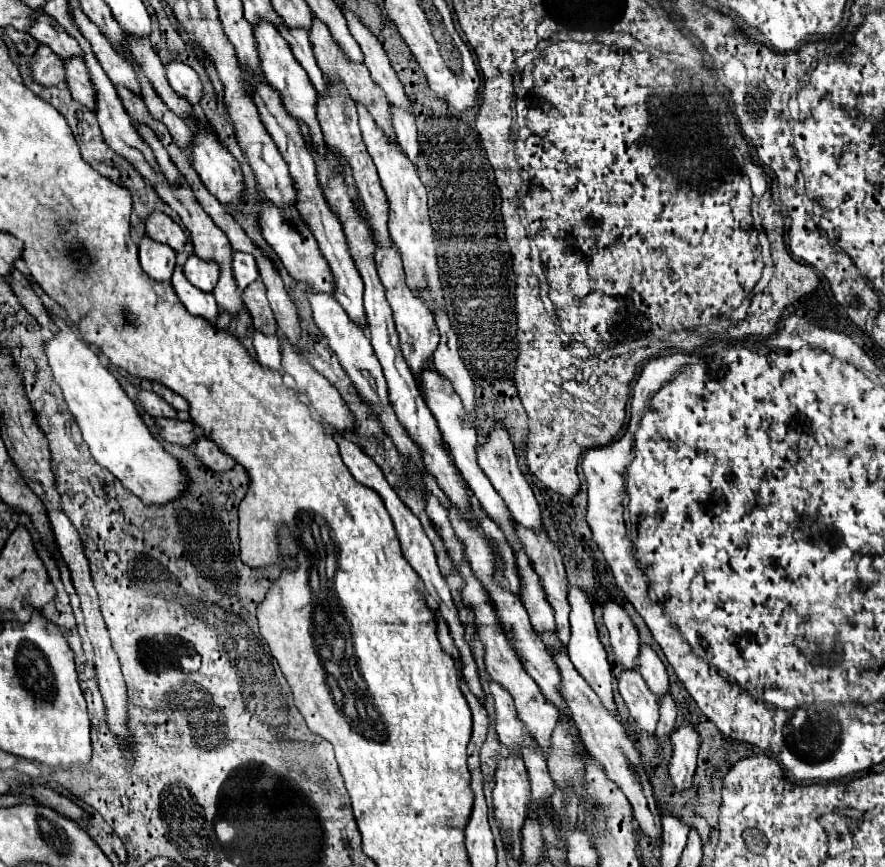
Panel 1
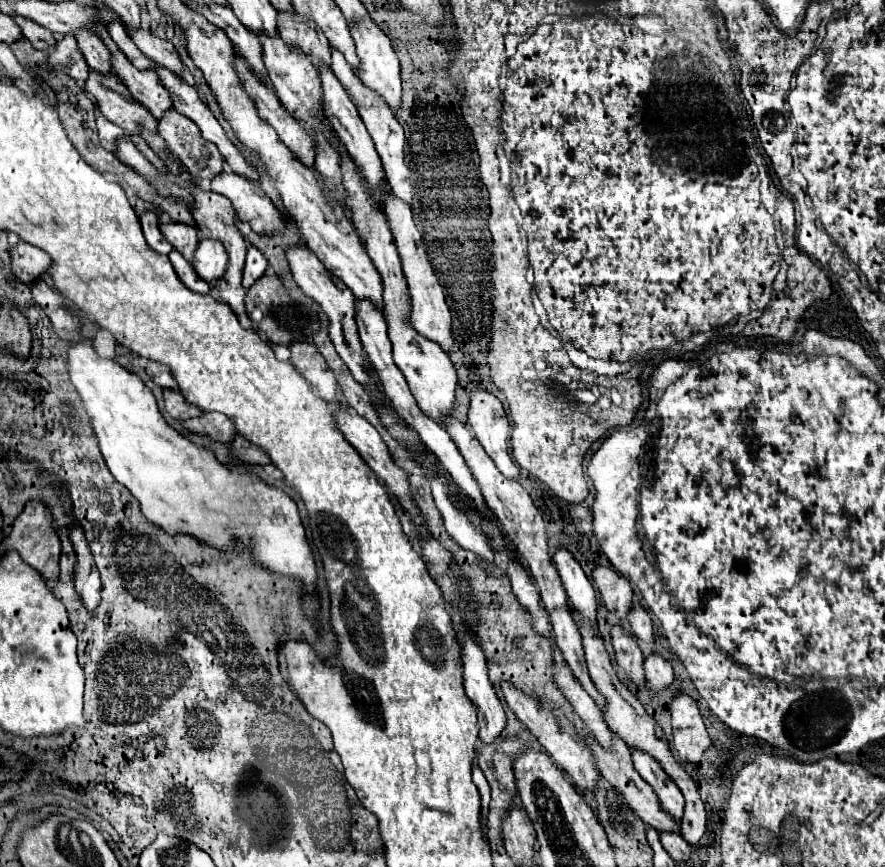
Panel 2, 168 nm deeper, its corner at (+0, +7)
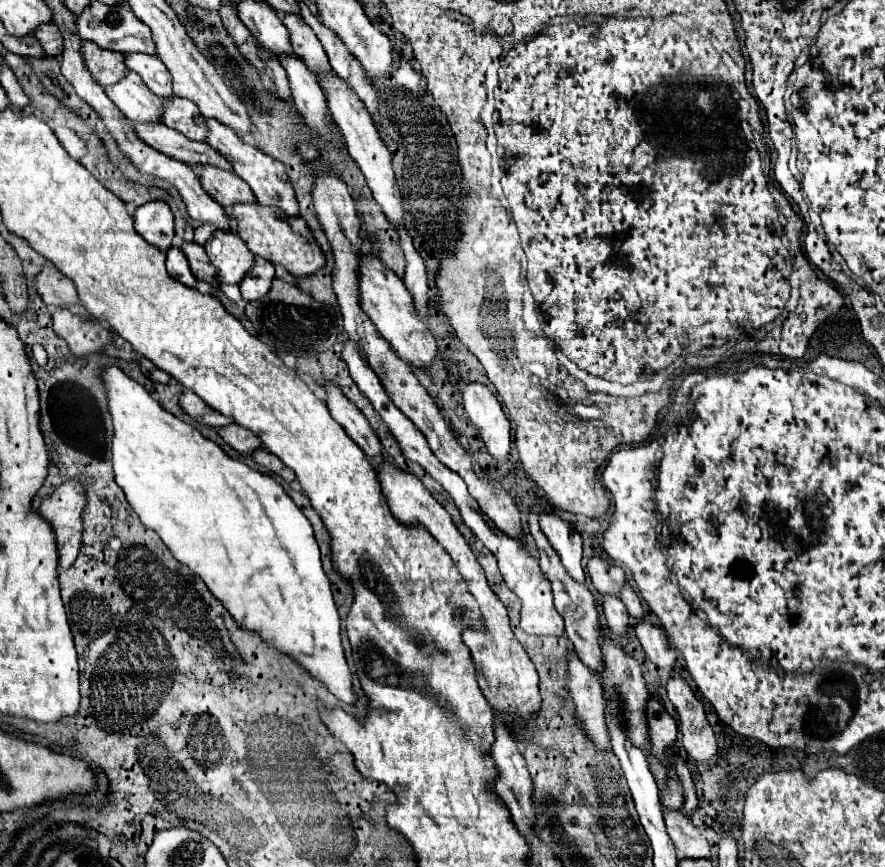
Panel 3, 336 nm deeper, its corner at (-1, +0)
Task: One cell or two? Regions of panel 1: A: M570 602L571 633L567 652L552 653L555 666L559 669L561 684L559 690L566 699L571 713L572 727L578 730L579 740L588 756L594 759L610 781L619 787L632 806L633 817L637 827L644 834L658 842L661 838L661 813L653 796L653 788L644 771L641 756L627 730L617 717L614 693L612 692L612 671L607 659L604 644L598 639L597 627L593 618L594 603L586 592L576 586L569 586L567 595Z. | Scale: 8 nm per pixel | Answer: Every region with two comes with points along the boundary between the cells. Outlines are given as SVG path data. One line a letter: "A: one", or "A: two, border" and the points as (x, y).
A: two, border (567, 652), (567, 656), (575, 670), (594, 691), (601, 704), (616, 716)

